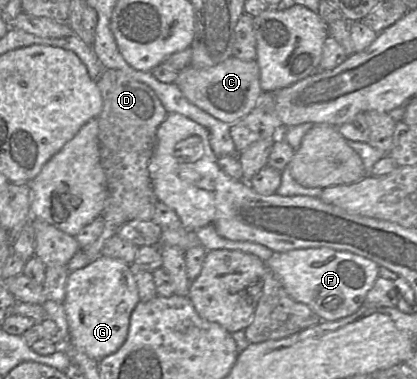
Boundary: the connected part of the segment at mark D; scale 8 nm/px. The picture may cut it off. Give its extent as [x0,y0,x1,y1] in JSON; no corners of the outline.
[96,69,168,225]

